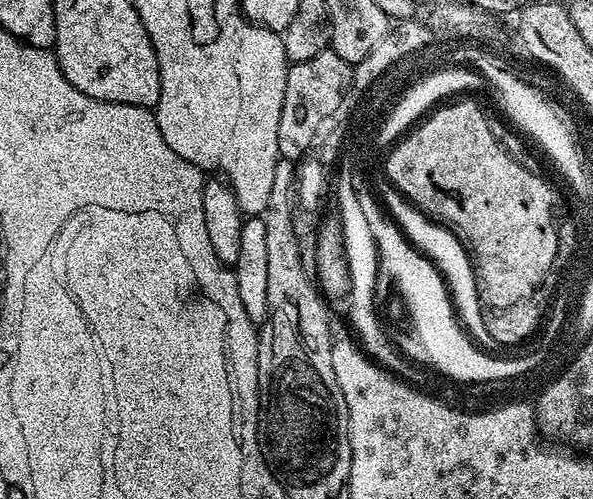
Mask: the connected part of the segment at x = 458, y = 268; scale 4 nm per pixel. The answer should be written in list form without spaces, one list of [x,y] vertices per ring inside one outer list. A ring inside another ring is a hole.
[[[390,192],[384,206],[391,218],[398,223],[399,229],[406,235],[411,246],[422,251],[442,273],[454,303],[454,309],[471,338],[482,340],[488,334],[488,322],[482,319],[484,303],[478,295],[478,278],[474,274],[474,263],[470,261],[470,253],[466,251],[462,241],[454,235],[453,230],[440,222],[434,221],[428,214],[422,213],[413,202],[397,192]]]

